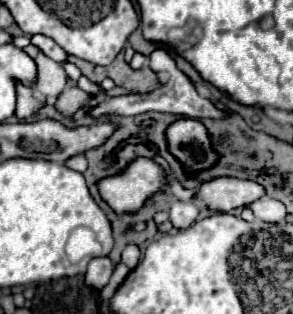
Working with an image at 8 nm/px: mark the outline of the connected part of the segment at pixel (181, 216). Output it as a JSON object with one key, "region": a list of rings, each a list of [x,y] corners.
{"region":[[[175,201],[169,209],[169,215],[171,215],[171,223],[173,227],[177,229],[187,229],[189,225],[195,223],[197,215],[199,215],[199,209],[193,201]]]}

